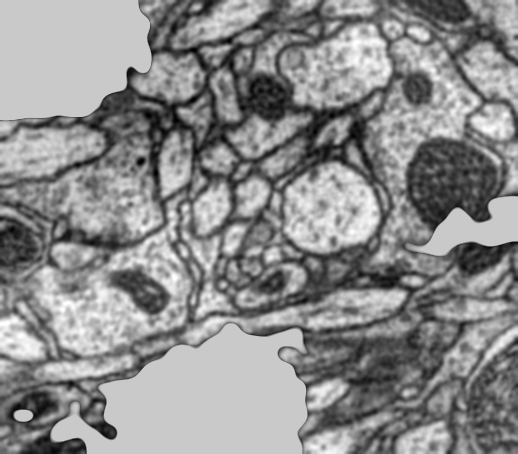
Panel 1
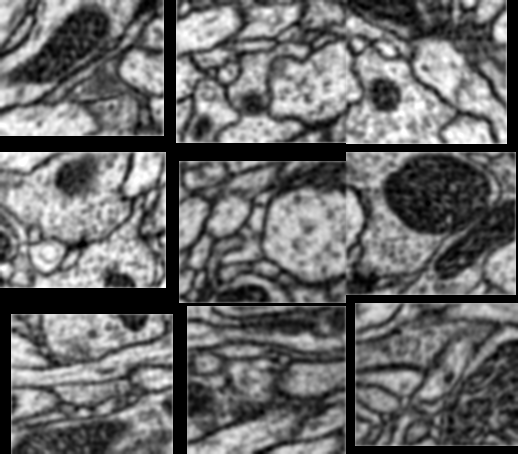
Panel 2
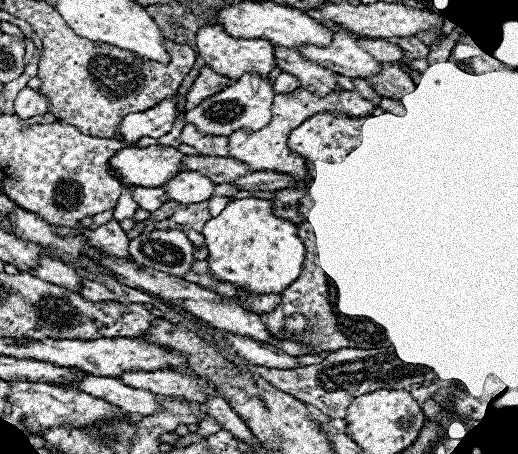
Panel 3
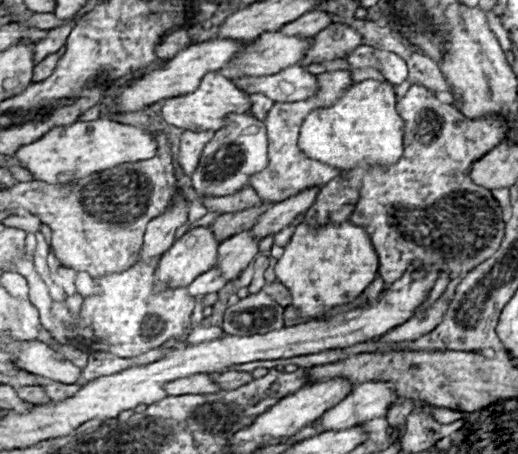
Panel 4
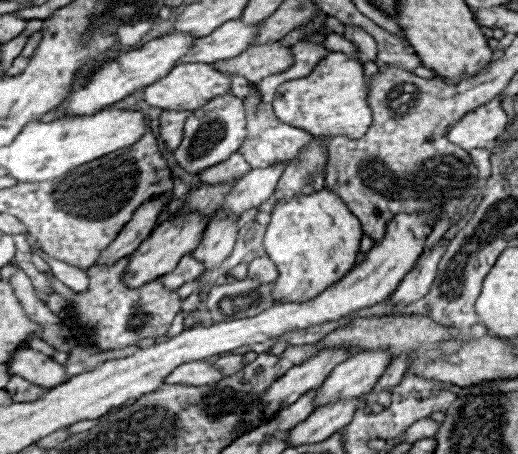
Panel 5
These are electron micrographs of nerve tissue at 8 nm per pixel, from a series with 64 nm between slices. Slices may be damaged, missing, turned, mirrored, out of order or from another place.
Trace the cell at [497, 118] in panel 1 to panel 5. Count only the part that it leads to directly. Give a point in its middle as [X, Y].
[479, 129]

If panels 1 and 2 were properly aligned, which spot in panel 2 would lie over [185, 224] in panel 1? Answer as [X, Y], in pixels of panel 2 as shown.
[152, 210]

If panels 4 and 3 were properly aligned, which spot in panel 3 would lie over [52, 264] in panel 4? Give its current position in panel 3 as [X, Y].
[26, 90]

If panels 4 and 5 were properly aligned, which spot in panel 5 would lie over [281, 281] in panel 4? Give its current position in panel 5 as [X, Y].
[272, 253]

